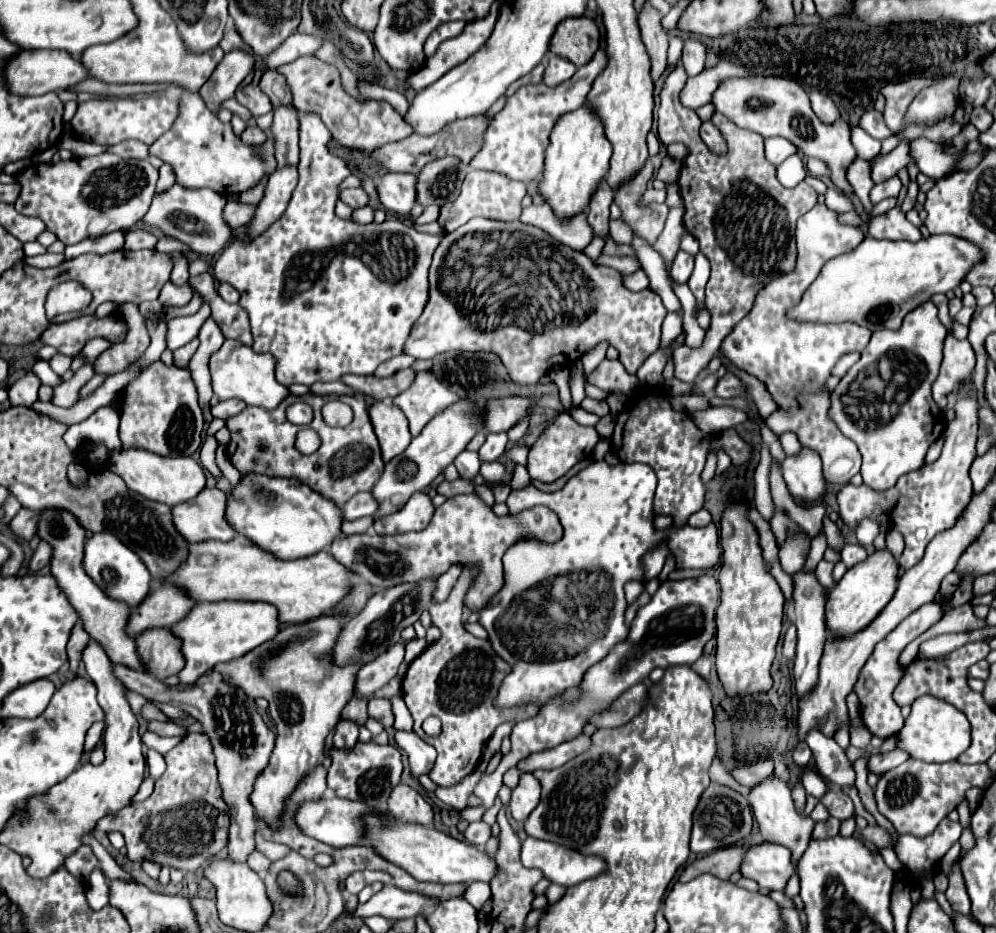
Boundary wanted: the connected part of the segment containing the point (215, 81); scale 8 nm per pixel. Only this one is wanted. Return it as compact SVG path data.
M242 48L226 52L222 62L216 66L208 82L200 88L200 96L212 112L220 110L220 102L232 98L238 84L248 76L254 68L254 56Z

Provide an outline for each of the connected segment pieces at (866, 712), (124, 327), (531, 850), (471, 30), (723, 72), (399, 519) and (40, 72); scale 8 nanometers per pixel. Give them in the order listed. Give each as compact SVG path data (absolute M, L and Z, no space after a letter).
M876 644L872 658L860 672L860 678L854 686L854 692L858 694L858 698L862 702L862 720L864 720L866 728L870 728L870 732L876 732L876 736L880 736L880 738L890 738L904 726L900 708L892 698L892 692L894 692L896 684L900 682L902 674L904 674L904 670L900 670L900 666L880 666L880 644Z
M110 314L104 318L82 316L66 324L50 324L40 337L40 342L44 346L56 348L58 354L76 358L78 352L92 338L106 338L108 342L116 344L122 342L126 334L128 334L128 324L118 314Z
M536 838L524 840L522 862L528 868L540 868L546 878L566 888L608 870L604 858L586 856L580 854L578 850L554 842L546 842L546 840L536 840Z
M490 12L486 18L480 18L476 22L468 22L464 32L452 40L446 40L440 44L438 52L428 58L420 72L410 74L408 84L418 92L426 86L434 84L440 76L444 76L450 68L462 64L468 56L472 56L478 48L484 46L484 42L490 38L492 28L496 24L498 12Z
M722 60L718 66L714 66L710 70L704 70L698 76L688 78L686 86L680 92L680 102L682 102L682 106L686 106L690 110L696 110L696 108L700 108L700 106L710 102L712 92L716 90L720 78L726 78L726 76L748 76L748 74L750 72L746 68L734 66L732 62Z
M416 492L412 498L394 514L382 516L374 522L374 530L378 534L400 534L400 532L416 532L428 526L434 516L434 504L426 492Z
M22 50L8 62L8 74L4 76L12 94L42 96L76 86L78 82L88 78L88 68L66 50Z

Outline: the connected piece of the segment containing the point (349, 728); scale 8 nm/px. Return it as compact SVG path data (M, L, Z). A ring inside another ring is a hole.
M338 722L334 734L334 748L352 750L358 742L358 726L354 722Z

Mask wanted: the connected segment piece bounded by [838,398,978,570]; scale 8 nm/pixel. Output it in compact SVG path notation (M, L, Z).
M962 398L956 402L954 410L956 410L956 418L946 426L944 432L946 442L936 462L924 464L920 470L914 470L912 474L904 474L896 482L896 486L884 492L872 490L866 484L862 486L846 484L838 492L838 514L850 530L858 530L864 518L872 518L878 522L880 532L898 530L904 536L906 548L900 556L900 568L904 570L910 570L922 560L928 542L936 534L952 528L958 522L960 514L964 512L964 508L972 498L970 466L976 460L978 402L976 398Z

